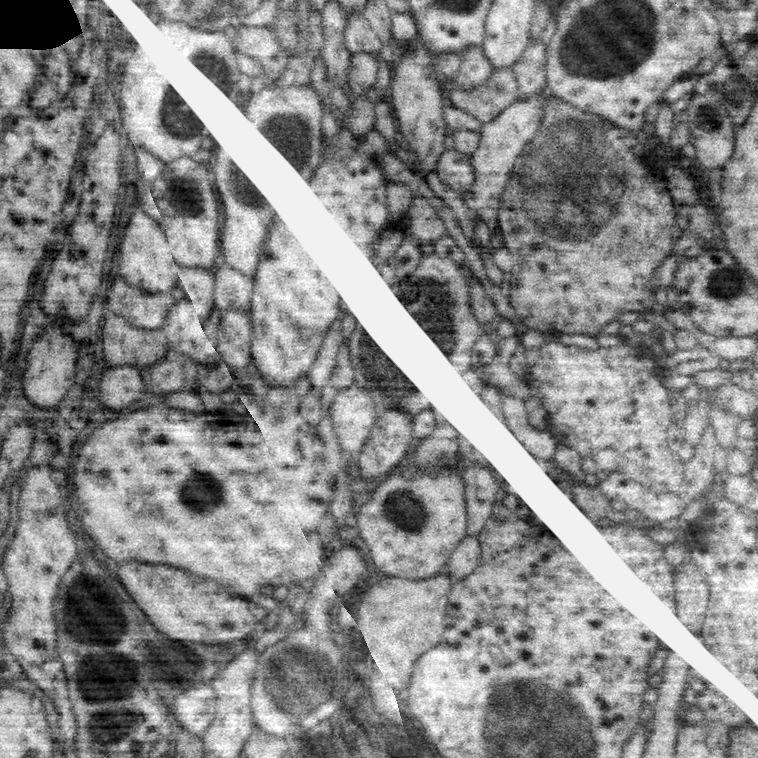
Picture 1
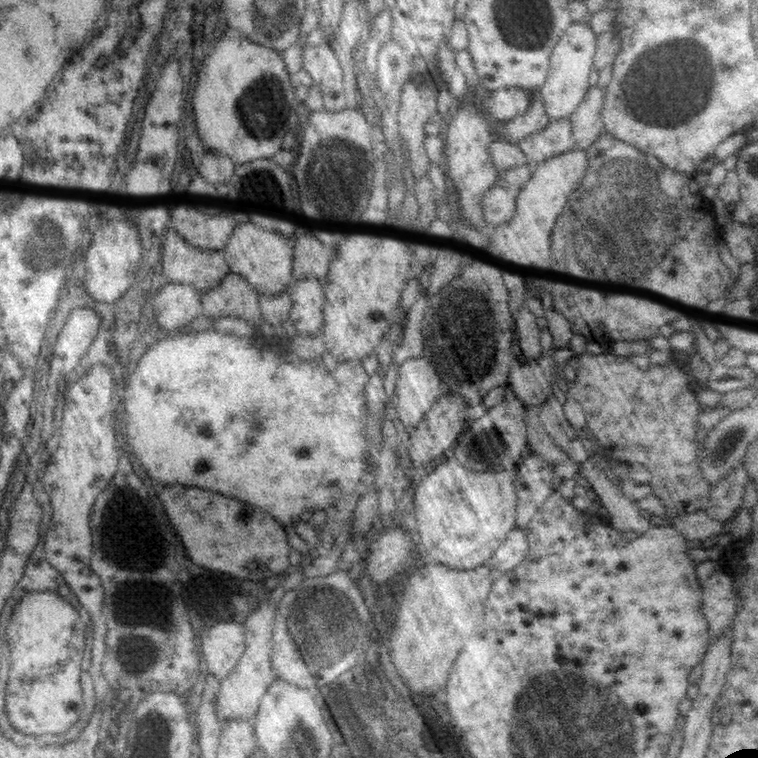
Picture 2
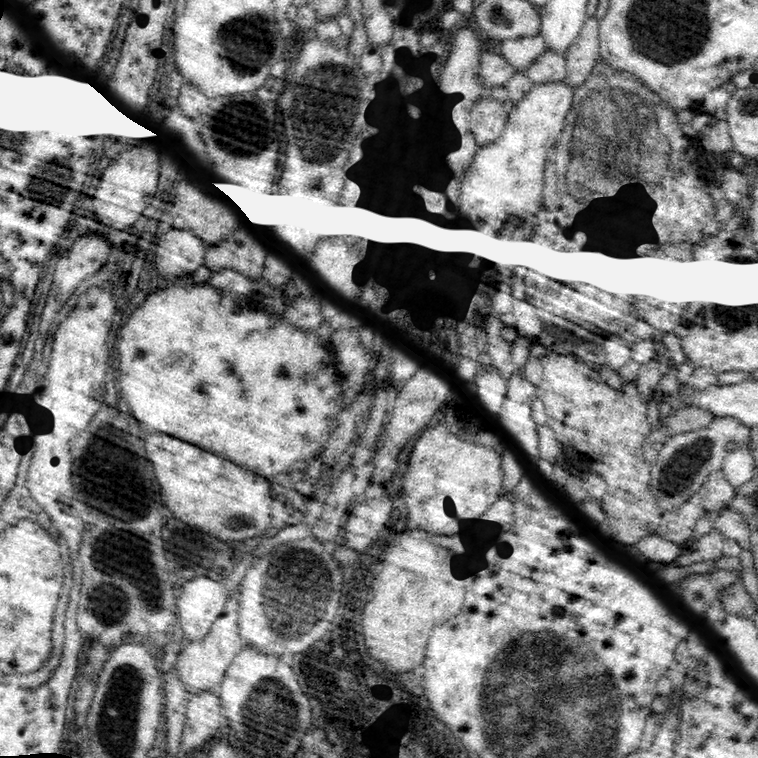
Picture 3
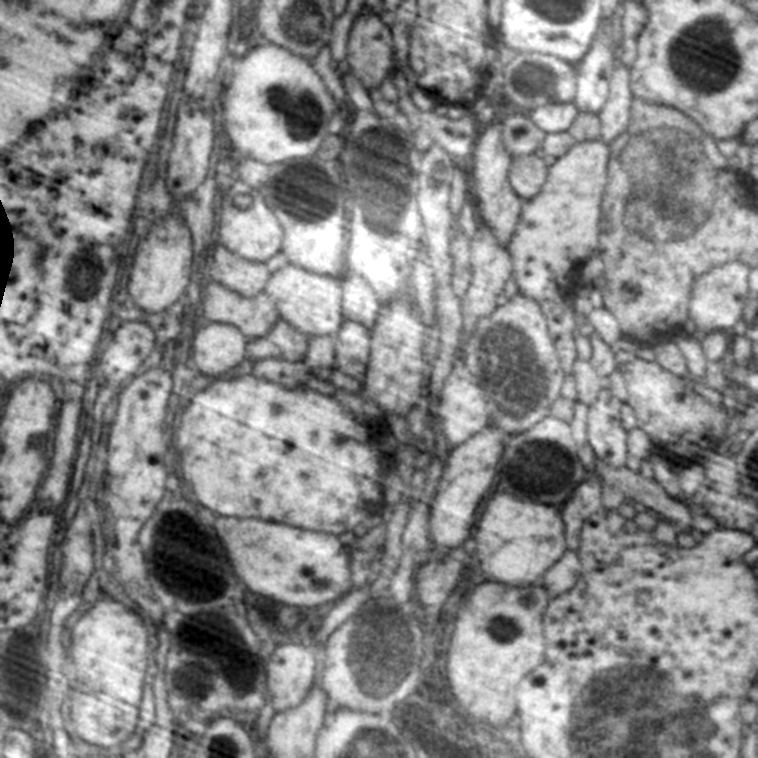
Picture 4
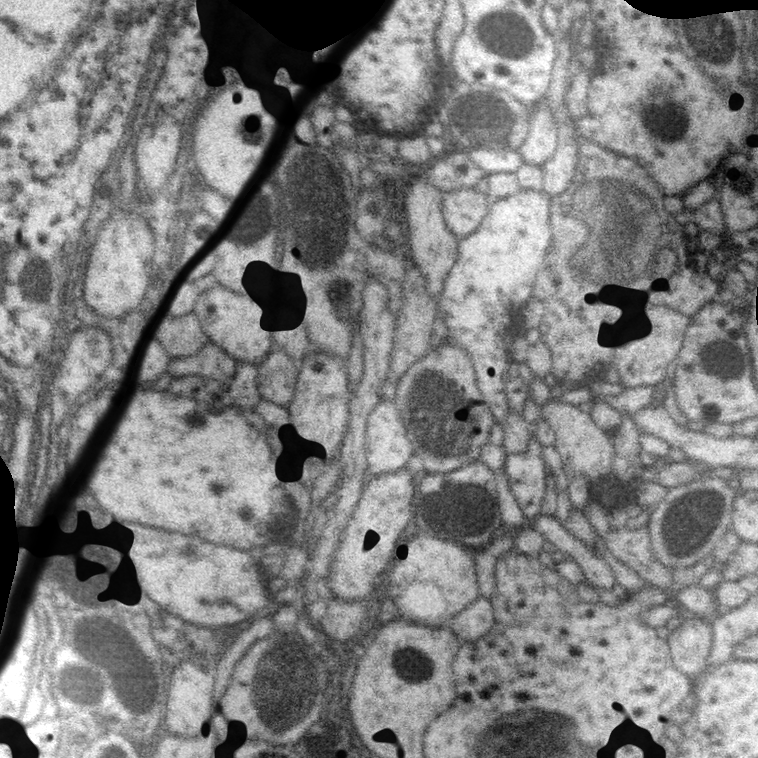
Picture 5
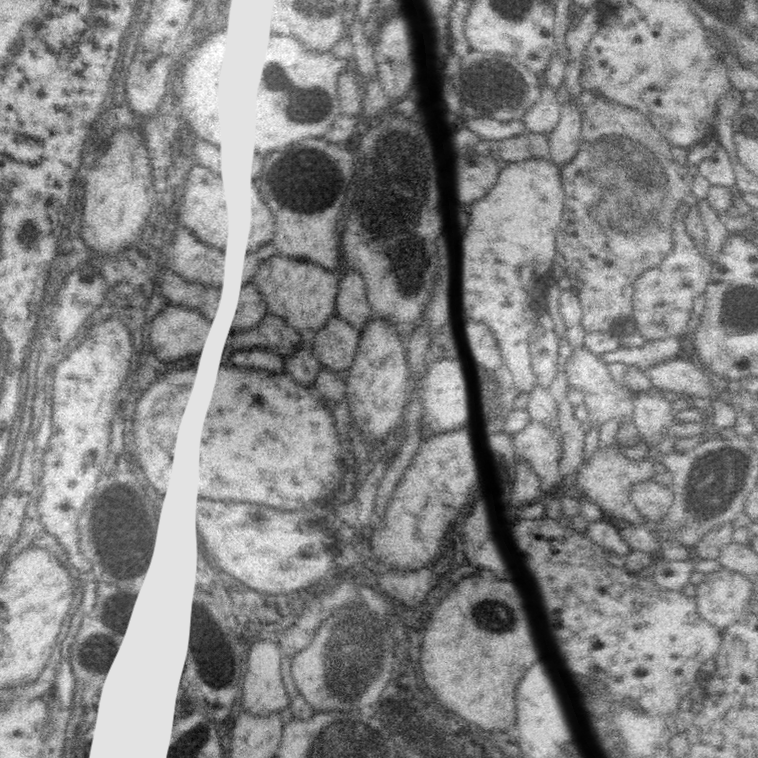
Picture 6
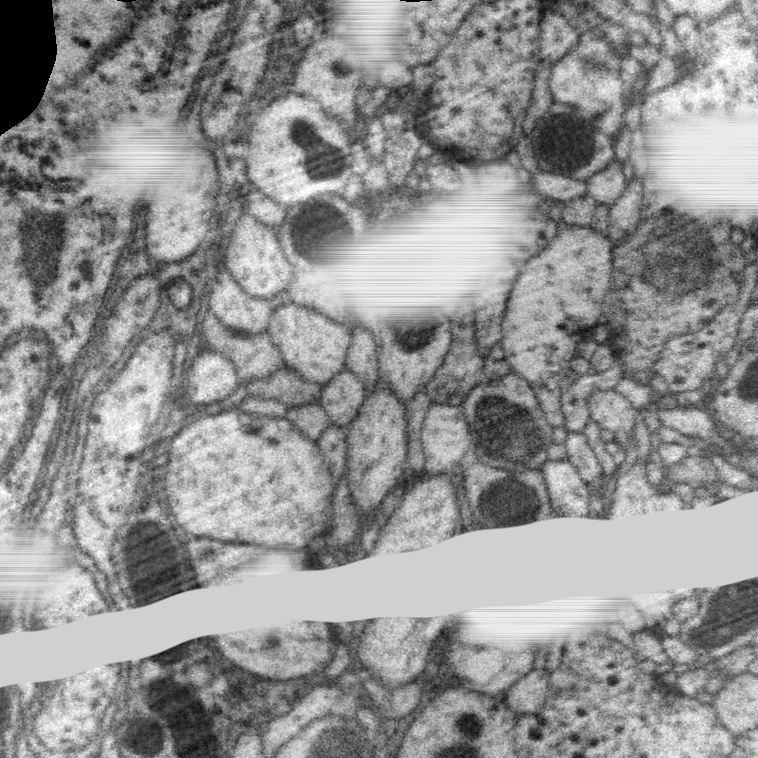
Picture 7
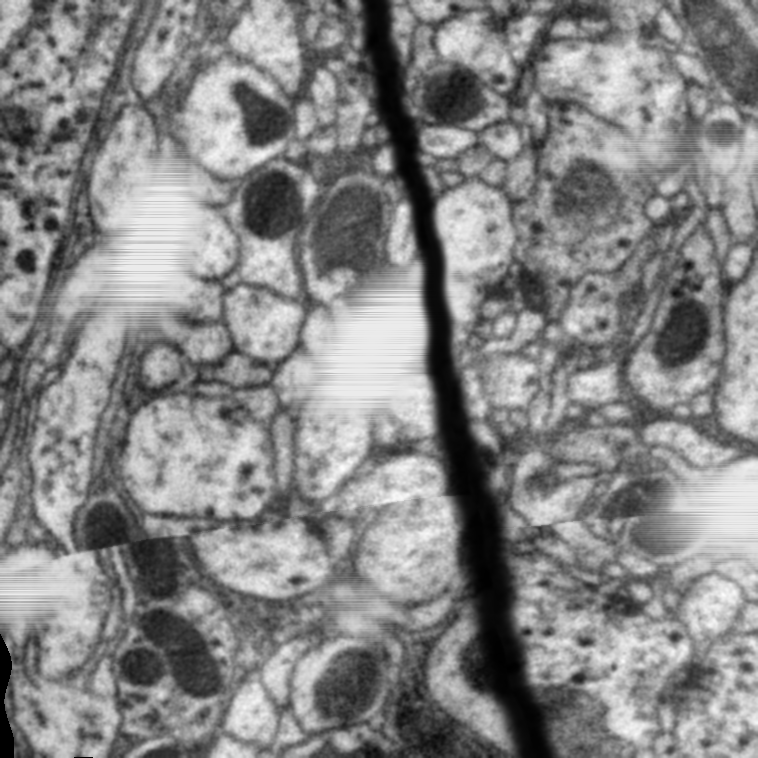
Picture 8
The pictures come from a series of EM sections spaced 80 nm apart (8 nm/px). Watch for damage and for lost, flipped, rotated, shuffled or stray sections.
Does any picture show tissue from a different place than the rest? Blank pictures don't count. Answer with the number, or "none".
none

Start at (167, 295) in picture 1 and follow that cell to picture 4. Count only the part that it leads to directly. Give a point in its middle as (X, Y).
(249, 277)

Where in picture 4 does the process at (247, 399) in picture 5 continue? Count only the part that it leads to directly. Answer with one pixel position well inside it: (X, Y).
(321, 358)

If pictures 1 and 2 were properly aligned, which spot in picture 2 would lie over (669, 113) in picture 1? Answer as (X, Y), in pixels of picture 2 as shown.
(723, 163)

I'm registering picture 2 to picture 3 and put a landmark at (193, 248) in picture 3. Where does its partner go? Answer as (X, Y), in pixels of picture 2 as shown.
(188, 305)

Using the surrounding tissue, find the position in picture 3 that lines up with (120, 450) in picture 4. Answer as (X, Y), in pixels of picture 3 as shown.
(60, 353)

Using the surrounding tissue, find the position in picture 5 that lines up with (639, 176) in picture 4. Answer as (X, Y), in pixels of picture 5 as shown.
(586, 224)

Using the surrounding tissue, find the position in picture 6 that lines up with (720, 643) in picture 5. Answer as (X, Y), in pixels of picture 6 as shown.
(755, 594)

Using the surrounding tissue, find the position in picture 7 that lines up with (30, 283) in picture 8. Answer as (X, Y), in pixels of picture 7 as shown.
(86, 291)

